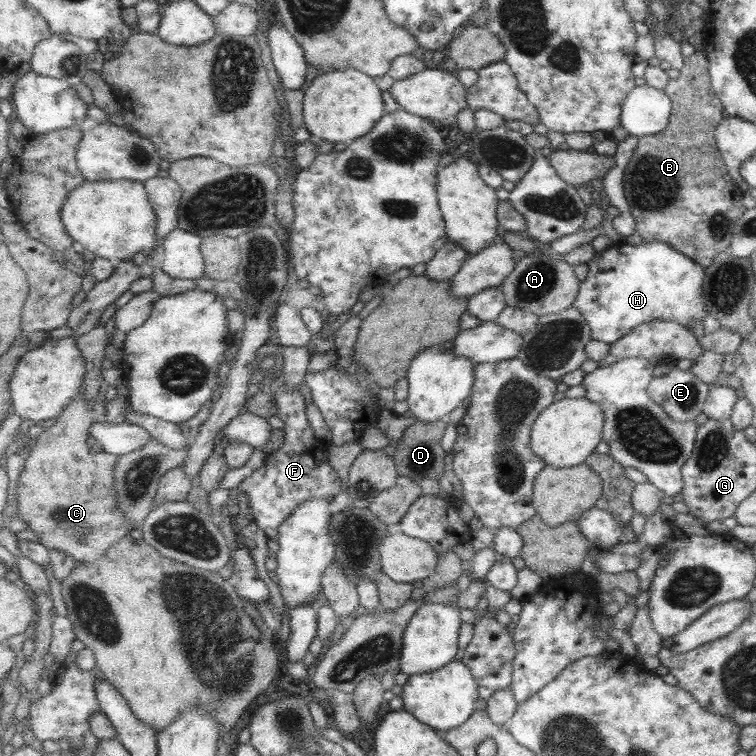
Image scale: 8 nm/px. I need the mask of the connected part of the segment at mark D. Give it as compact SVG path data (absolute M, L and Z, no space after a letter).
M447 419L431 423L418 420L405 430L403 438L395 442L397 452L393 456L401 476L407 476L418 483L423 478L435 478L436 480L443 478L443 474L445 474L445 454L447 452L443 450L441 440L443 440L447 423Z

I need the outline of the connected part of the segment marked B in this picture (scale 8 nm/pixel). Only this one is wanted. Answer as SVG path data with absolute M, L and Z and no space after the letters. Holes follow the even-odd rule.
M699 51L683 58L683 66L678 70L679 76L671 79L664 88L673 101L670 124L662 133L639 138L624 174L624 190L636 223L636 233L646 242L659 241L670 244L703 268L709 266L733 241L735 222L738 222L746 210L741 206L741 196L745 193L741 192L727 173L722 155L717 150L714 130L723 114L719 99L713 98L713 92L709 88L707 63L707 58ZM685 84L697 84L699 90L685 92Z

